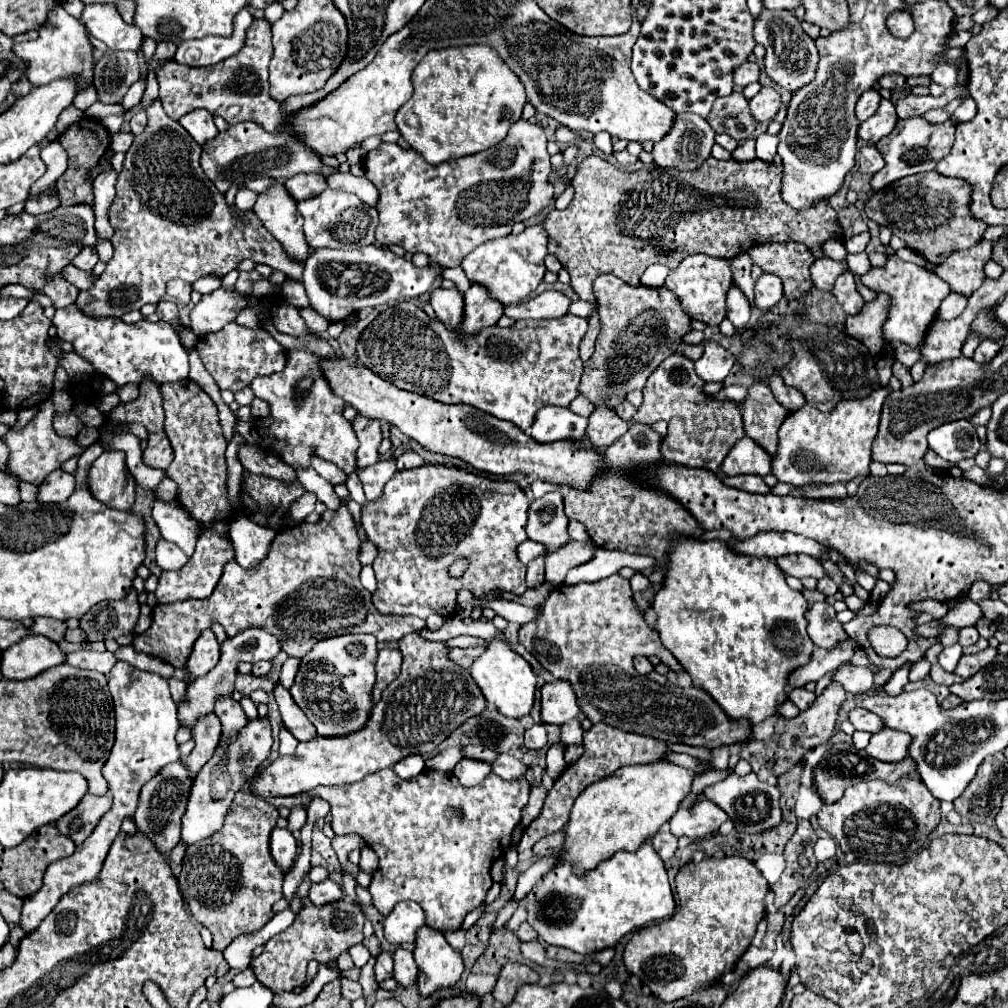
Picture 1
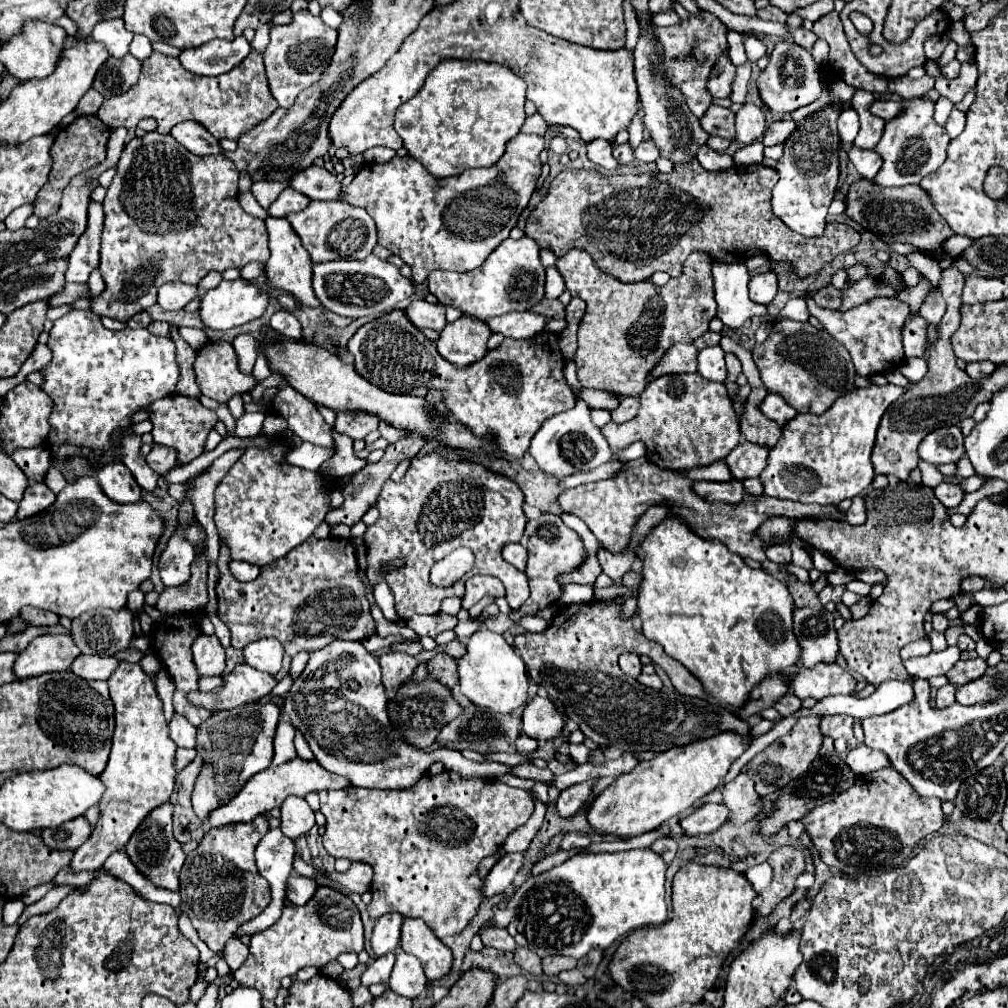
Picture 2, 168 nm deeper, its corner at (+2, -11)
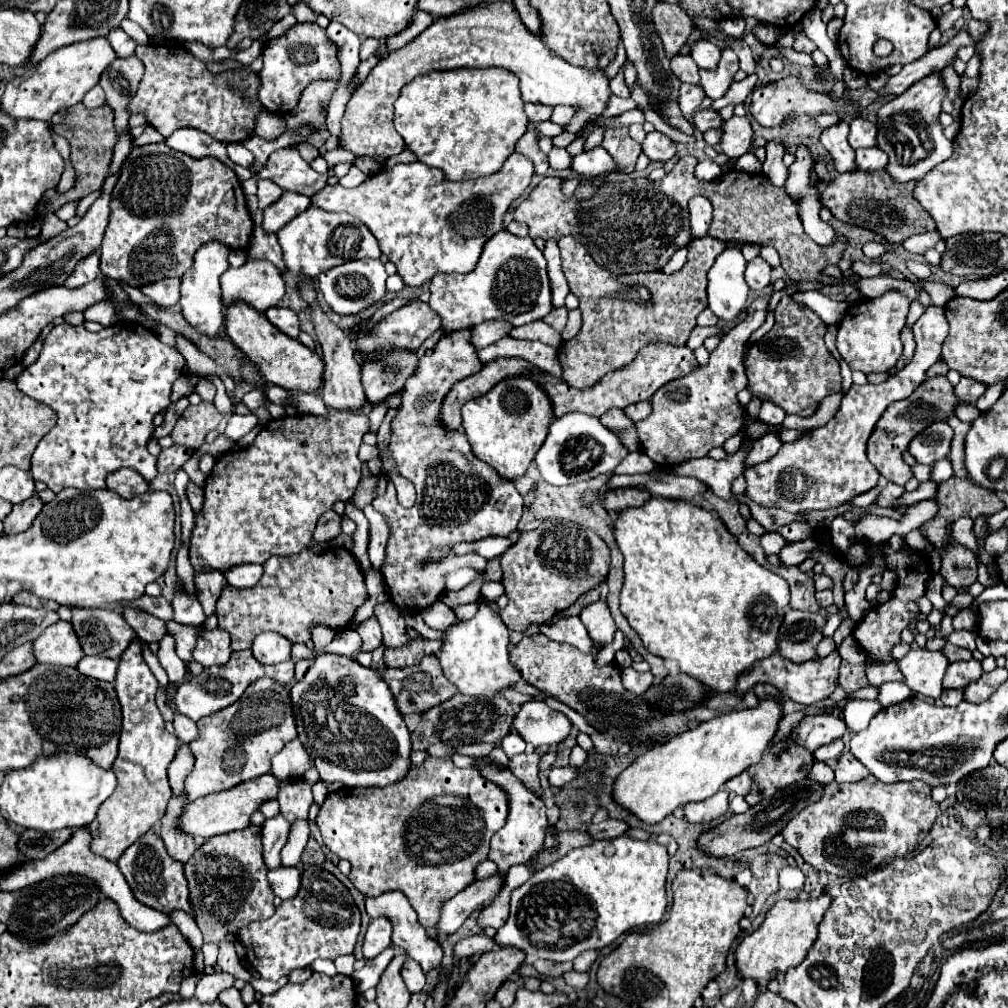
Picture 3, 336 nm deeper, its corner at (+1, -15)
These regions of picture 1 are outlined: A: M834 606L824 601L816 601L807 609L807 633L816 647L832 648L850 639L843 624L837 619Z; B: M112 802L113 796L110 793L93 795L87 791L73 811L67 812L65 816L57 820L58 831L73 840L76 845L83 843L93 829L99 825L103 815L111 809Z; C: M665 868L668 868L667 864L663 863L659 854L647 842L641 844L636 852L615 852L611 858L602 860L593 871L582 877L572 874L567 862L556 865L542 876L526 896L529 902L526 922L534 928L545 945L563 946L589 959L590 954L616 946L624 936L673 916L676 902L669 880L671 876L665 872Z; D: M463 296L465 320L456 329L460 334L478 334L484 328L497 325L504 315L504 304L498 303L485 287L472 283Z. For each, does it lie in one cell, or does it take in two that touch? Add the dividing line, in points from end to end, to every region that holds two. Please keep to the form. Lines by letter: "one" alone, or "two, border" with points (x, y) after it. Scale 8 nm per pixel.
A: one
B: one
C: one
D: one

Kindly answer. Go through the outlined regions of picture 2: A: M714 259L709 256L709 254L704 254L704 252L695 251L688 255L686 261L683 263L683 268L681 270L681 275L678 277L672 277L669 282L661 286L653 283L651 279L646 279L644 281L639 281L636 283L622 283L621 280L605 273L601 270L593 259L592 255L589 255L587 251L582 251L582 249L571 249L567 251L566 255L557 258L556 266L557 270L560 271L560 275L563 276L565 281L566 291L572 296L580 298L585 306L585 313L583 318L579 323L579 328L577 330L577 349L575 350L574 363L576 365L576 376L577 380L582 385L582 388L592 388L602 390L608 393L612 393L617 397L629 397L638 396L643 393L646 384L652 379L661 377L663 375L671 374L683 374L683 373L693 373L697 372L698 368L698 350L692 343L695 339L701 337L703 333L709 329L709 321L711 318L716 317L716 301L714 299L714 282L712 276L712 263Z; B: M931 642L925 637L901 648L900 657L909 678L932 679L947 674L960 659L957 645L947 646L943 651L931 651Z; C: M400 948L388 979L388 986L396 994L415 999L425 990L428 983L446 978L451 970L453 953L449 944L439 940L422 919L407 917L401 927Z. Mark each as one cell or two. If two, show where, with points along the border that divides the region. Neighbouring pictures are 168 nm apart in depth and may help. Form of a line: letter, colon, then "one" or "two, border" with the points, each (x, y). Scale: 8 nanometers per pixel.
A: two, border (691, 344), (674, 343), (650, 369), (645, 379), (647, 382)
B: two, border (931, 652), (923, 656), (911, 656), (902, 661)
C: two, border (399, 950), (402, 949), (419, 960), (423, 974), (429, 982)

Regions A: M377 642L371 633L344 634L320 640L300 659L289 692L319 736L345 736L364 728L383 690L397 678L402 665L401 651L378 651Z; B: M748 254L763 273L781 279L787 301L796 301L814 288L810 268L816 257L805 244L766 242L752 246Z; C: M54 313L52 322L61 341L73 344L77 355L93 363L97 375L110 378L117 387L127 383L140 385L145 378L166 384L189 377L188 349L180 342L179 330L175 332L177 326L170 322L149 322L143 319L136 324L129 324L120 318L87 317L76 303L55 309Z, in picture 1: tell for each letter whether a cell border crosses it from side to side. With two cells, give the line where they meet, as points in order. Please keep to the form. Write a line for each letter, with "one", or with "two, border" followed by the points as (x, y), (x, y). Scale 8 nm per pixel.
A: two, border (378, 651), (374, 663), (375, 680), (370, 692), (371, 701), (374, 704)
B: one
C: one

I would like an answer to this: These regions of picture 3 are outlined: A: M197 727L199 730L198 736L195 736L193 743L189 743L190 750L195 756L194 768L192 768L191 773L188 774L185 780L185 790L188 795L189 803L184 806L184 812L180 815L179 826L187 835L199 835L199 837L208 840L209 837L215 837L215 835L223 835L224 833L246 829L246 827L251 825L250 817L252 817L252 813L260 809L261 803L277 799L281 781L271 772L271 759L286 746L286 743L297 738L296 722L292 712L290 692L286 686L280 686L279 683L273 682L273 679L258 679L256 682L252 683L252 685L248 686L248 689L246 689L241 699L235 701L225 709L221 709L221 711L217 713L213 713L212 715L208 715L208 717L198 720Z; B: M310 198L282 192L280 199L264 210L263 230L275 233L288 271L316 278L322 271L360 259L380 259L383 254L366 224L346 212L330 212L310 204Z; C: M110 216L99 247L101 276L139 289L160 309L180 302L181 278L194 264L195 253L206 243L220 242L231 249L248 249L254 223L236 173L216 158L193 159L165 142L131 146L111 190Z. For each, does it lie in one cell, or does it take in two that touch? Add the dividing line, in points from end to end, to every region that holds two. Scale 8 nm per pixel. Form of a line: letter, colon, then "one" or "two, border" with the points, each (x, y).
A: two, border (270, 772), (259, 774), (220, 792), (199, 796), (189, 802)
B: two, border (310, 205), (286, 222), (275, 233)
C: two, border (180, 279), (176, 277), (162, 278), (139, 289)

